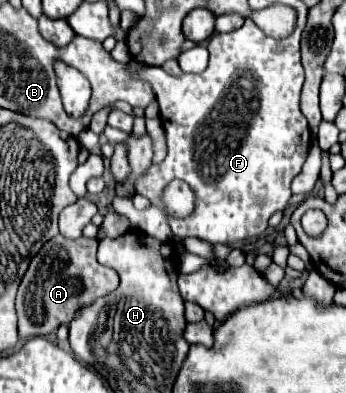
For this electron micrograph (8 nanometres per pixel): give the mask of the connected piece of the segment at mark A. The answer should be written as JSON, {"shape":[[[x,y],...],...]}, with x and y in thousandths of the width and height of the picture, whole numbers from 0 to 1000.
{"shape":[[[182,601],[147,606],[95,656],[55,723],[49,743],[49,809],[55,809],[55,855],[66,865],[101,855],[136,855],[159,845],[176,824],[199,824],[205,804],[228,779],[315,748],[344,728],[344,702],[332,687],[292,677],[275,656],[280,611],[275,606],[223,606],[194,611]]]}

